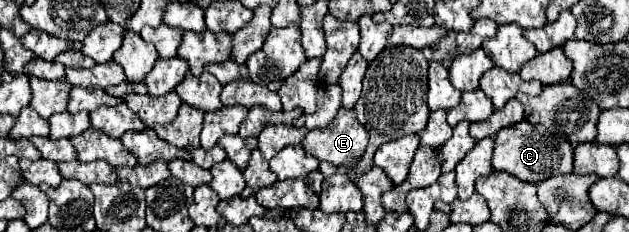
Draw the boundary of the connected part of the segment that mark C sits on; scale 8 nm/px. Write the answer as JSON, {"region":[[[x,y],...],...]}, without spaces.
{"region":[[[522,121],[518,125],[504,127],[498,133],[492,165],[494,165],[494,169],[508,171],[522,181],[540,183],[552,175],[572,173],[572,161],[574,161],[574,149],[566,139],[550,133],[542,125],[532,125],[528,121]]]}

